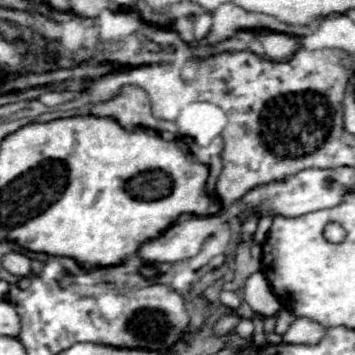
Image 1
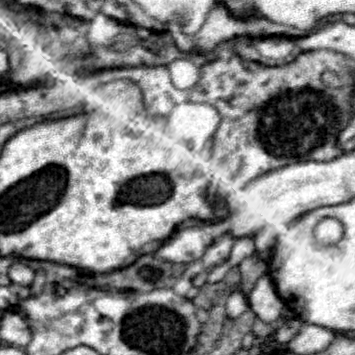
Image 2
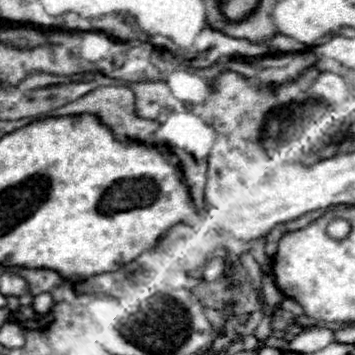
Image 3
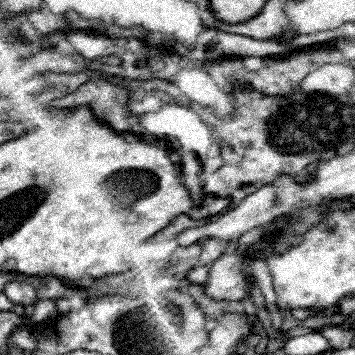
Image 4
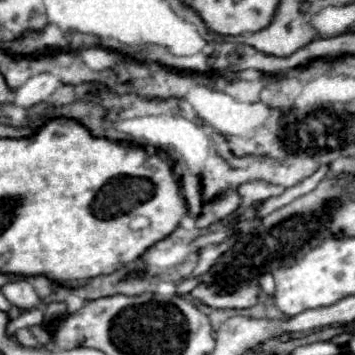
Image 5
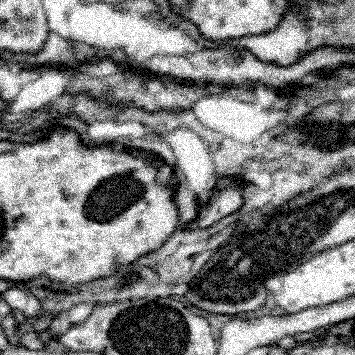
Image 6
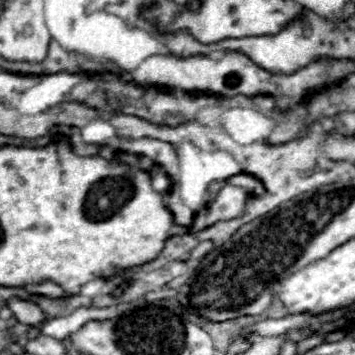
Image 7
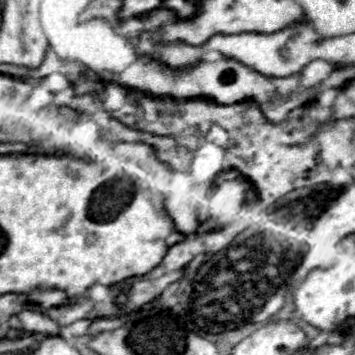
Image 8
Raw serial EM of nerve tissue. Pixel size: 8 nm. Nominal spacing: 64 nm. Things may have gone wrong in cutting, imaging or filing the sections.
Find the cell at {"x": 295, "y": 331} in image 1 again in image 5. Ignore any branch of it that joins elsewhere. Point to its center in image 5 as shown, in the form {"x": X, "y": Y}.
{"x": 319, "y": 350}

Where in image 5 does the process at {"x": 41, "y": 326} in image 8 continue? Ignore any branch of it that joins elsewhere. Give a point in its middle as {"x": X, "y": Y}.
{"x": 22, "y": 295}

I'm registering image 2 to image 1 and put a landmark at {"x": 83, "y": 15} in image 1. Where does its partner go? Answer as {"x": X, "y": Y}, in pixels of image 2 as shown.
{"x": 79, "y": 12}

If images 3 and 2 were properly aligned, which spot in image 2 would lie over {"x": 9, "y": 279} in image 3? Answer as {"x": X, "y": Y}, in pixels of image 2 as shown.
{"x": 18, "y": 278}

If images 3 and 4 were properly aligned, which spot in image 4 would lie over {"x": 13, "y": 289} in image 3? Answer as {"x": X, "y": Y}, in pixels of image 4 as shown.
{"x": 21, "y": 290}

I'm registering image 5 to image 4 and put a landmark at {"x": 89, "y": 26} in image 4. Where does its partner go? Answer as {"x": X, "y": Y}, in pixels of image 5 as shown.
{"x": 92, "y": 31}

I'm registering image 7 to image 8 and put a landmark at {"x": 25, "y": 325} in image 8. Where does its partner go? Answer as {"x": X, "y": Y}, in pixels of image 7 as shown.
{"x": 19, "y": 322}

